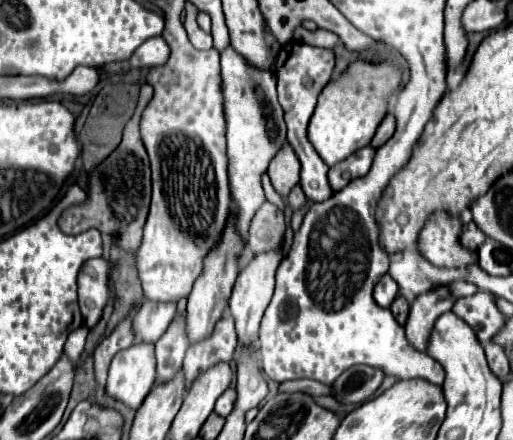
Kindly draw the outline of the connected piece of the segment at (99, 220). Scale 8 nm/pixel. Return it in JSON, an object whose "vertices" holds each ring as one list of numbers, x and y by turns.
{"vertices":[[142,84,136,112,124,128,120,146,90,174,88,200,80,206,72,206,72,208,64,210,64,214,58,220,58,226,62,232,80,234,80,232,88,230,88,226,92,226,100,232,120,236,120,246,130,252,134,252,136,246,140,246,142,226,146,222,146,214,148,214,148,206,150,206,150,164,148,164,146,148,140,138,140,116,142,116,142,110,152,100,152,94,154,94,152,86]]}

